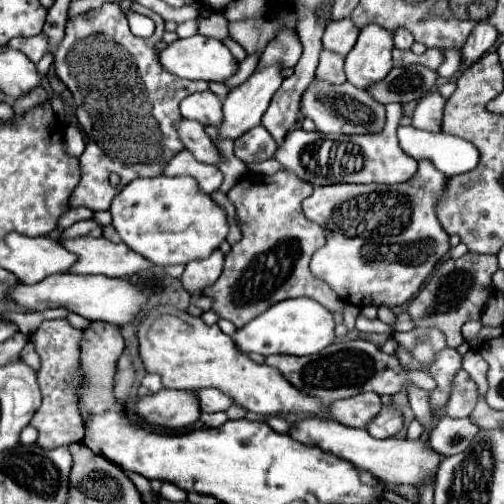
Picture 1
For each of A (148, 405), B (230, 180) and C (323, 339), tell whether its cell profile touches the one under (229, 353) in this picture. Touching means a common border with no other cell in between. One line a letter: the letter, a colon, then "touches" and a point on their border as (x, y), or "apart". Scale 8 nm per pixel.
A: touches (178, 389)
B: apart
C: touches (237, 348)

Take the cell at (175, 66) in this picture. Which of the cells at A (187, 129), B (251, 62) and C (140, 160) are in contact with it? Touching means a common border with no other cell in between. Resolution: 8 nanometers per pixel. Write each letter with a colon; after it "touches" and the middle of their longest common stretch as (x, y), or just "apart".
A: apart
B: touches (234, 73)
C: touches (177, 75)

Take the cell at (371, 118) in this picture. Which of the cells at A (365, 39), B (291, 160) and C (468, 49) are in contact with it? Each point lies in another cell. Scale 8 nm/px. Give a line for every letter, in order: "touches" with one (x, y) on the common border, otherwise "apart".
A: touches (355, 86)
B: touches (358, 134)
C: apart

